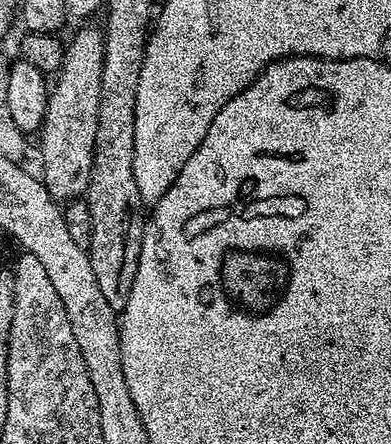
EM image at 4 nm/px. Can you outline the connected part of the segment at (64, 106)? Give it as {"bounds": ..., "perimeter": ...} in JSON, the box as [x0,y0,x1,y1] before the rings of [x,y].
{"bounds":[37,28,102,203],"perimeter":[[[98,28],[77,30],[66,42],[63,66],[50,86],[43,128],[37,134],[43,148],[41,180],[51,198],[60,203],[82,198],[87,192],[97,139],[102,70],[102,32]]]}

